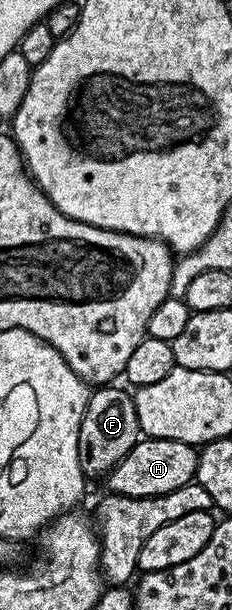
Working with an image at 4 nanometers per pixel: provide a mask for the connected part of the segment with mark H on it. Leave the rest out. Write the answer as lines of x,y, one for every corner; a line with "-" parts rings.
168,438
152,440
139,439
132,450
105,477
109,491
115,496
131,496
132,498
148,498
160,494
172,494
172,490
180,490
180,486
191,483
196,474
199,449
193,444
172,442

